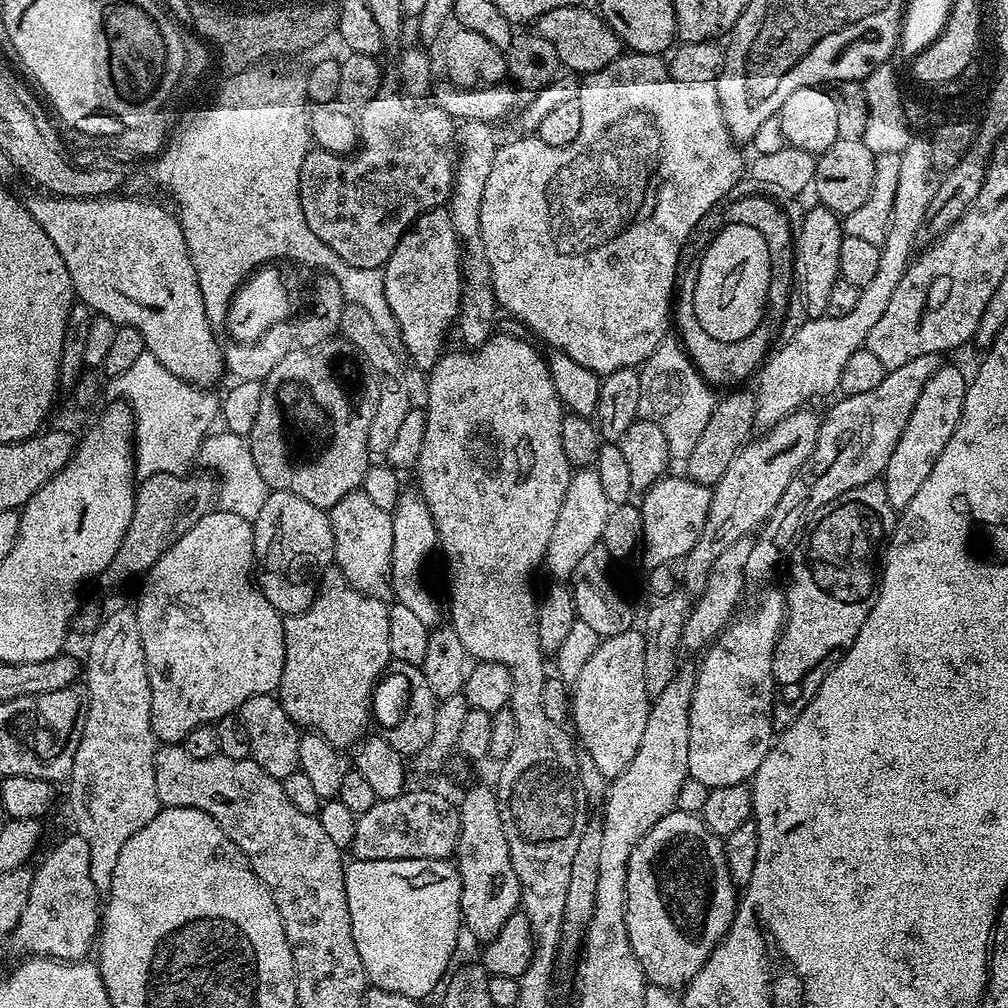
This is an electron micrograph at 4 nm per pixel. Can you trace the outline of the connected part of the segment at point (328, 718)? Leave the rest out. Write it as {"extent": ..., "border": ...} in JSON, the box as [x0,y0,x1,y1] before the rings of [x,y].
{"extent":[278,566,392,750],"border":[[[333,566],[326,569],[321,576],[316,597],[309,608],[302,614],[284,617],[286,658],[278,689],[280,705],[301,729],[319,732],[320,736],[326,738],[326,742],[330,742],[337,750],[348,747],[351,749],[359,745],[365,735],[364,727],[368,722],[370,724],[372,697],[377,681],[392,660],[389,605],[384,603],[381,597],[367,596],[350,586],[340,569]]]}

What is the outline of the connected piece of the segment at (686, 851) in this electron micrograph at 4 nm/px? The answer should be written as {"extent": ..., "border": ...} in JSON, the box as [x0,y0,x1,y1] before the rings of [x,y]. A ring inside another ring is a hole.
{"extent":[626,811,738,990],"border":[[[673,811],[666,814],[645,836],[638,842],[638,846],[632,851],[628,863],[628,877],[626,878],[626,934],[630,934],[630,946],[634,946],[634,954],[644,971],[644,978],[648,984],[671,988],[673,990],[683,989],[702,970],[702,966],[710,958],[710,954],[720,945],[720,940],[727,936],[732,920],[736,917],[736,905],[738,903],[738,885],[732,879],[732,871],[728,868],[726,854],[724,853],[724,842],[721,837],[714,835],[704,825],[699,815],[691,816],[685,812]]]}

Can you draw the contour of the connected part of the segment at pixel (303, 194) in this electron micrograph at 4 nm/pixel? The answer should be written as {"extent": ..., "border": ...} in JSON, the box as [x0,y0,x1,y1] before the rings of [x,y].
{"extent":[300,90,458,269],"border":[[[381,90],[358,112],[359,145],[348,155],[309,151],[302,162],[300,197],[306,226],[322,238],[342,262],[383,269],[399,240],[423,212],[443,208],[452,196],[458,155],[458,124],[435,102],[417,106],[399,91]]]}

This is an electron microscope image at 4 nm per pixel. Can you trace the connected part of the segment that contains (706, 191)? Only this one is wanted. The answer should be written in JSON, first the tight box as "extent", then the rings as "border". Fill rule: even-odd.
{"extent":[482,54,746,377],"border":[[[622,54],[614,62],[610,62],[602,70],[589,72],[582,80],[582,130],[578,130],[578,138],[570,142],[570,146],[546,146],[540,137],[535,134],[524,134],[521,140],[512,140],[509,144],[501,143],[494,154],[494,166],[490,166],[490,179],[486,181],[486,194],[482,194],[482,246],[486,250],[486,258],[490,262],[490,274],[492,275],[492,289],[496,295],[497,305],[509,313],[509,317],[515,318],[527,326],[533,337],[541,336],[548,343],[549,349],[556,349],[568,354],[570,358],[578,362],[580,366],[595,372],[598,377],[609,376],[614,370],[623,368],[636,368],[643,365],[650,353],[660,345],[670,328],[670,309],[674,304],[674,289],[676,287],[676,267],[680,252],[684,245],[693,239],[692,231],[700,224],[700,219],[735,186],[740,180],[740,175],[746,172],[746,156],[739,152],[737,141],[732,139],[728,132],[726,122],[722,118],[722,106],[718,102],[718,92],[713,82],[678,82],[668,73],[667,63],[660,56],[641,56],[639,54]]]}

